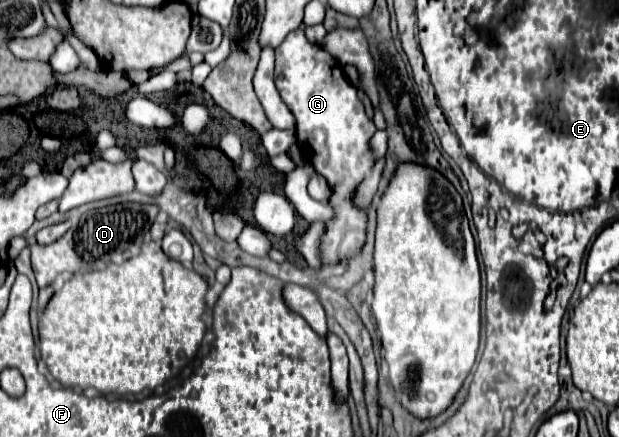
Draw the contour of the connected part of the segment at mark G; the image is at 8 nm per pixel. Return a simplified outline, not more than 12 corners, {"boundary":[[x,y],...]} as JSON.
{"boundary":[[302,28],[276,48],[274,82],[336,218],[322,262],[364,244],[350,196],[374,166],[376,126],[356,88]]}

